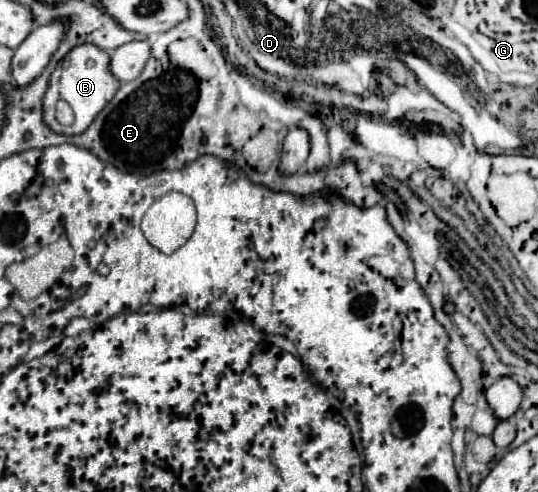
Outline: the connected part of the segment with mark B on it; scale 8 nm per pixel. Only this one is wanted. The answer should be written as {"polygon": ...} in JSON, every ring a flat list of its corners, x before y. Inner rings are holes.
{"polygon":[[80,44,76,48,72,48,56,66,56,70,50,76,48,82,48,90,44,96,44,122,58,134,82,134,92,120,102,112,102,108,114,98,120,82,114,78,114,74,110,72,110,54,94,44],[58,100,66,100,76,118,72,126,62,126,56,122,54,112,56,112,56,102]]}

